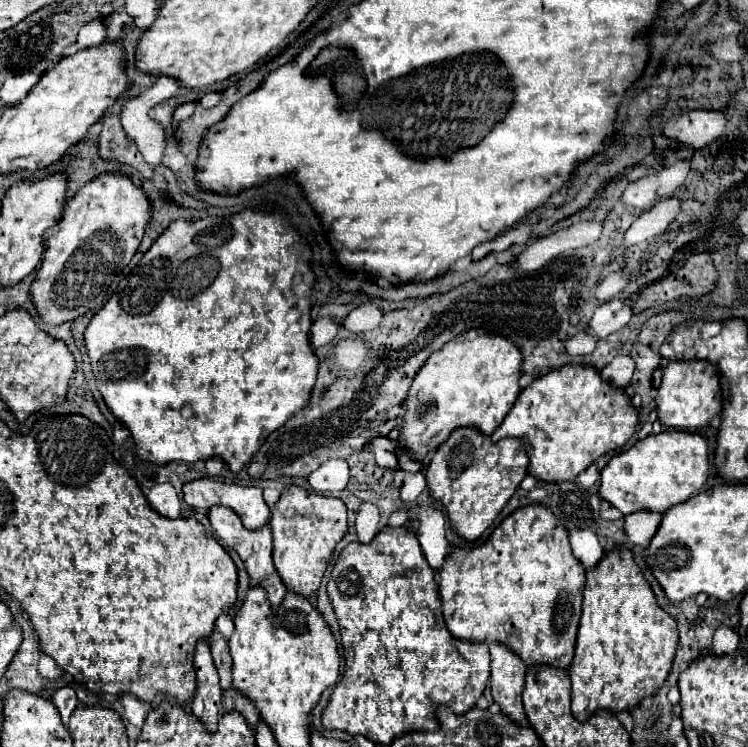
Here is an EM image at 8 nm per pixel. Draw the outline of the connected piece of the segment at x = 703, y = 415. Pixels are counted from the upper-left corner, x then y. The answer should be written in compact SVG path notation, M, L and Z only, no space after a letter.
M672 360L664 368L662 384L656 396L658 420L668 428L696 430L706 426L722 410L720 372L708 360Z

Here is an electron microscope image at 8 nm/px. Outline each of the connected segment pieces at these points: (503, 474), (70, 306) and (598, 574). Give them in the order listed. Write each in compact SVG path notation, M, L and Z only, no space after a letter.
M466 426L456 428L444 444L438 446L426 468L426 480L432 496L440 500L450 516L452 528L466 540L476 540L494 522L504 504L528 474L528 452L522 440L504 438L492 442L482 430Z
M108 172L86 182L64 206L62 220L44 234L46 252L30 290L40 318L60 324L100 308L116 276L134 258L150 220L150 198L128 176Z
M614 546L608 554L604 554L604 558L586 570L586 588L584 588L584 602L582 602L582 618L580 618L580 628L578 628L578 642L576 642L576 652L574 652L574 660L568 668L570 672L570 680L572 680L572 714L578 720L586 720L590 714L594 714L596 710L612 710L612 712L620 712L620 710L628 710L634 708L642 702L642 698L652 696L666 680L670 668L672 668L672 660L676 654L676 646L678 646L678 628L676 628L676 620L666 614L658 602L656 596L648 584L648 580L644 578L640 566L634 562L634 554L626 548L626 546Z

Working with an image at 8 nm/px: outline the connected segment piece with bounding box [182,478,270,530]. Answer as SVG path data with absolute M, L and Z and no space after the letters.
M198 478L186 482L182 494L188 506L202 512L208 512L214 504L234 510L242 518L242 524L250 530L260 528L270 520L270 508L262 498L262 490L256 486L238 486L212 478Z

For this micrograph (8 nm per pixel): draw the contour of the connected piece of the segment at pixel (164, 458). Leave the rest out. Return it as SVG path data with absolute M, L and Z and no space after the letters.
M252 209L242 210L230 218L218 218L218 216L208 216L208 218L180 218L180 220L174 220L166 232L152 244L152 248L142 256L142 260L138 262L138 266L118 284L118 288L114 290L114 294L110 296L110 300L104 304L104 308L92 316L86 332L84 332L84 342L86 342L86 350L88 350L88 356L92 360L92 372L96 376L96 384L98 384L98 390L102 394L102 398L106 400L108 408L112 410L112 414L130 430L136 446L138 446L138 456L142 460L148 460L148 462L156 462L156 464L166 464L166 462L172 462L172 460L184 460L184 462L196 462L196 460L206 460L206 458L214 458L214 456L220 456L228 468L232 472L238 472L242 470L252 458L254 454L260 450L260 444L276 430L280 428L286 420L290 420L296 412L300 412L304 406L308 406L310 402L310 394L312 394L312 388L316 384L316 376L318 376L318 356L314 352L314 346L310 344L310 328L312 328L312 300L310 300L310 294L312 294L312 284L314 284L314 272L312 272L312 248L310 248L310 242L290 224L290 220L284 216L284 214L276 214L276 212L267 212L265 210Z

